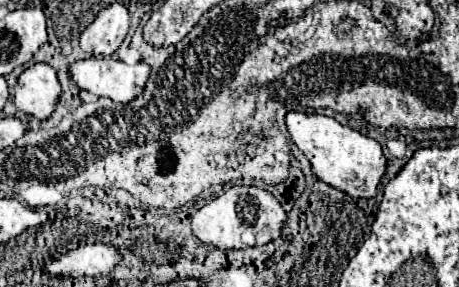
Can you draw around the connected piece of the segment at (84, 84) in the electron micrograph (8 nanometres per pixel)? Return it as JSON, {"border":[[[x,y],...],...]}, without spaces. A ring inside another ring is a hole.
{"border":[[[107,58],[75,60],[69,66],[71,80],[81,90],[89,90],[97,96],[109,96],[119,104],[131,102],[137,94],[141,94],[149,72],[149,66],[143,62],[129,66],[125,62]]]}

